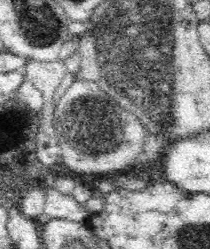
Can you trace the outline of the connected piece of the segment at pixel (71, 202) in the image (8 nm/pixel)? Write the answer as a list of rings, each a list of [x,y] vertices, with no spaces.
[[[48,189],[45,190],[42,213],[50,215],[51,219],[72,220],[84,225],[86,225],[89,217],[95,214],[88,212],[84,203],[76,202],[72,195],[61,194],[55,189],[52,192]]]

